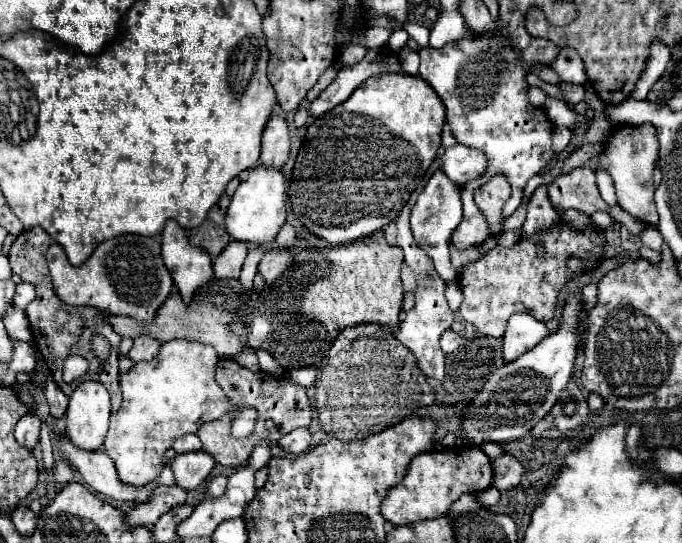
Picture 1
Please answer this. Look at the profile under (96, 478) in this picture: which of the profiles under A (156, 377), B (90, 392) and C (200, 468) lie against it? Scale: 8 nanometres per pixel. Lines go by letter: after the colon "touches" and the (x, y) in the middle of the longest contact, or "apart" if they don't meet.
A: touches (125, 481)
B: touches (77, 447)
C: touches (173, 474)

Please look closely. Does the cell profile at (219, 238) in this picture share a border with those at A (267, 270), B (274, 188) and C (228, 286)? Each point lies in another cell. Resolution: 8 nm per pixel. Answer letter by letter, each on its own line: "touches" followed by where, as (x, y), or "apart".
A: apart
B: touches (224, 220)
C: apart

